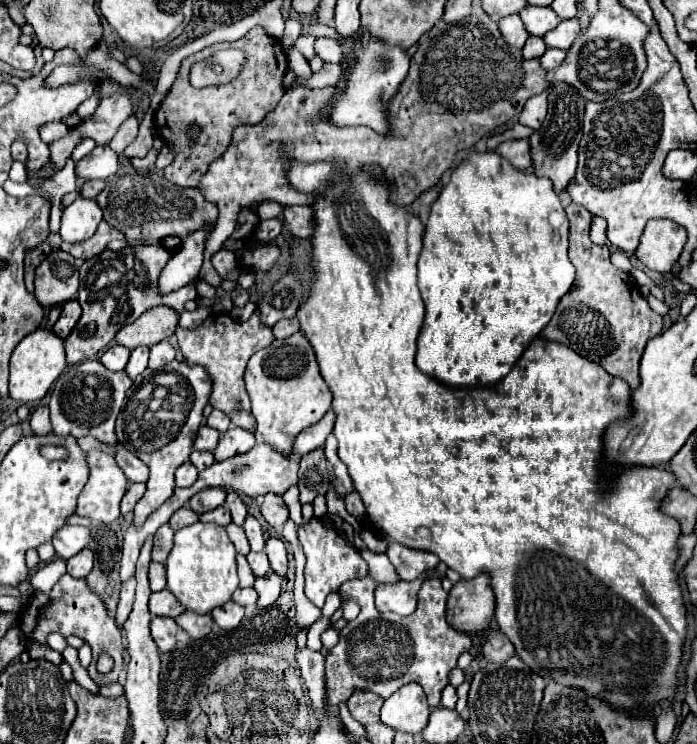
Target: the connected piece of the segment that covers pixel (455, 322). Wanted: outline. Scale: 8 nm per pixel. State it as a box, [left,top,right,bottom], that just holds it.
[416,152,574,388]

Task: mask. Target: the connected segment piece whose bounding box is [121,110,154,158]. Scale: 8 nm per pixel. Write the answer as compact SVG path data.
M154 110L146 112L144 120L140 122L140 132L138 132L136 140L124 150L122 157L140 156L140 158L144 158L150 152L150 148L152 148L152 126L154 126L154 114L152 112Z

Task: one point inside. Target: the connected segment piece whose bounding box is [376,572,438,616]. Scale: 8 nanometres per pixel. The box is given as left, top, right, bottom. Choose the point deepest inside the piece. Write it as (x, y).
(401, 598)

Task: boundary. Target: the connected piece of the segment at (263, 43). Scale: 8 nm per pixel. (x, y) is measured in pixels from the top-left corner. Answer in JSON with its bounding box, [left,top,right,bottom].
[156,26,288,188]

